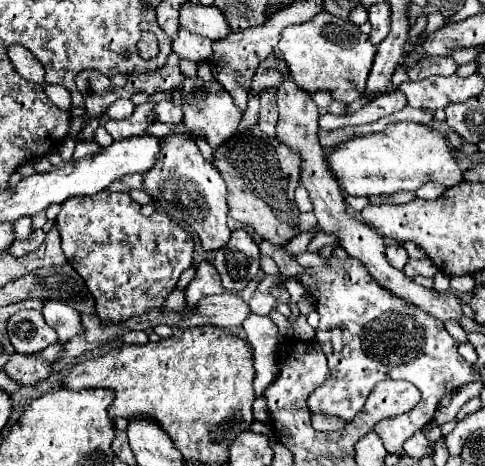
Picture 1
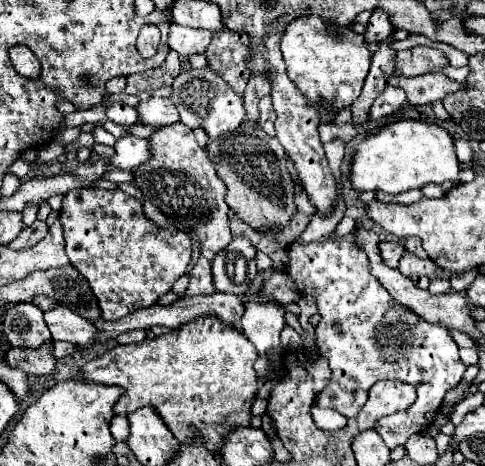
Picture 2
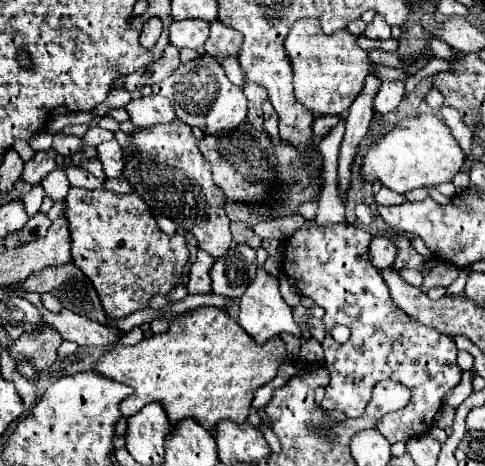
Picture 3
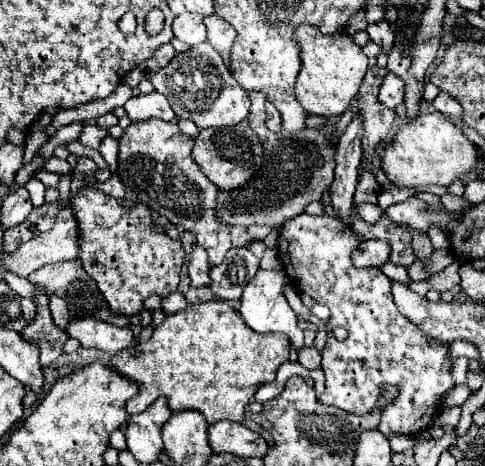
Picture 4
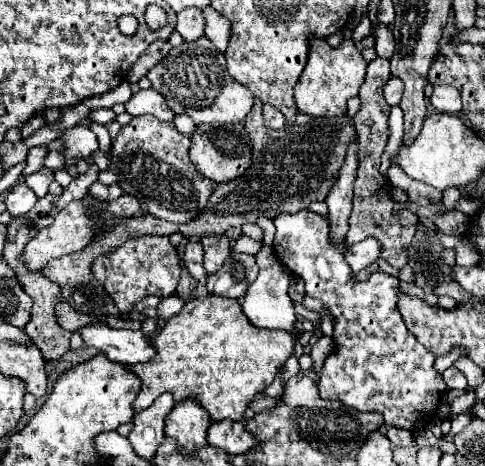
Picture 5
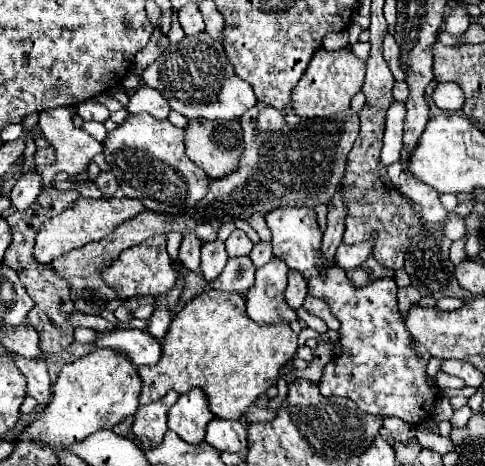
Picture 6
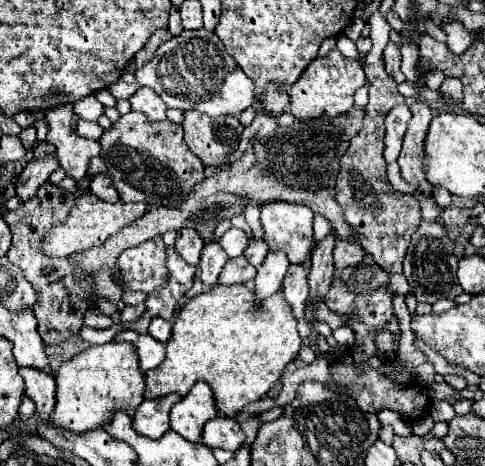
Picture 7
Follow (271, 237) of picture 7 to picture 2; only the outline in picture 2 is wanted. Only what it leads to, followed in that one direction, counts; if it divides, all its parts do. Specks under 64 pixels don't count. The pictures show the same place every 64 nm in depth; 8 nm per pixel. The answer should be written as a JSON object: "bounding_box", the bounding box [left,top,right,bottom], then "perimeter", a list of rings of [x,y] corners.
{"bounding_box":[288,234,466,450],"perimeter":[[[352,234],[336,240],[324,236],[304,246],[298,242],[290,244],[288,274],[300,294],[314,296],[322,316],[316,326],[316,342],[318,352],[330,362],[332,378],[328,386],[314,396],[314,404],[354,418],[366,404],[368,390],[378,380],[398,378],[416,388],[418,400],[406,412],[380,418],[376,422],[376,432],[390,450],[404,446],[412,434],[426,432],[444,394],[456,388],[466,372],[450,332],[440,324],[426,322],[388,296],[386,288],[370,276],[368,256],[352,248]]]}

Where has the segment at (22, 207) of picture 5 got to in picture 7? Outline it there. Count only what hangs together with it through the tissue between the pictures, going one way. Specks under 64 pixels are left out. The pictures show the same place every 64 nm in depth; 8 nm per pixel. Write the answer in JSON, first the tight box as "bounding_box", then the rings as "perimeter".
{"bounding_box":[16,154,56,202],"perimeter":[[[48,154],[42,160],[30,160],[16,180],[16,196],[20,202],[28,202],[56,168],[56,154]]]}

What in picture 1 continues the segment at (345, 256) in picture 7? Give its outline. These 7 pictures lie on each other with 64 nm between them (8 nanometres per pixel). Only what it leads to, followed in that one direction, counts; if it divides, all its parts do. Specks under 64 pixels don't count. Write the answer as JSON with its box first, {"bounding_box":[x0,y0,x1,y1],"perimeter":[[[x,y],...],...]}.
{"bounding_box":[386,244,408,268],"perimeter":[[[390,244],[388,248],[386,248],[386,256],[388,256],[388,262],[392,264],[392,266],[396,266],[396,268],[404,268],[406,266],[406,262],[408,262],[408,252],[404,250],[404,246],[402,244]]]}

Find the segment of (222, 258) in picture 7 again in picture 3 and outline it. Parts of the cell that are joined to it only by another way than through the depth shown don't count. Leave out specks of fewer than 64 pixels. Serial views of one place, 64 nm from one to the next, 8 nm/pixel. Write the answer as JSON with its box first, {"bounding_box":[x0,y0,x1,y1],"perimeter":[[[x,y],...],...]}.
{"bounding_box":[124,118,232,258],"perimeter":[[[176,118],[170,124],[140,128],[130,138],[140,144],[140,160],[130,160],[124,166],[124,178],[134,192],[138,192],[152,210],[162,212],[166,218],[174,220],[174,216],[180,216],[182,228],[196,236],[200,250],[208,252],[212,258],[224,256],[232,242],[228,230],[230,218],[224,212],[224,192],[214,184],[212,166],[198,150],[192,128]]]}

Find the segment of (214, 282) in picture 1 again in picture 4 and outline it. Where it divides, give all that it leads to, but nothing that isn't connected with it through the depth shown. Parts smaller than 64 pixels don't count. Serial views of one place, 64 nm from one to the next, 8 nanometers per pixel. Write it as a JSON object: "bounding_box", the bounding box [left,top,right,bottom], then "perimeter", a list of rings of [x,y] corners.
{"bounding_box":[188,246,210,286],"perimeter":[[[192,246],[190,252],[190,266],[188,266],[188,274],[192,280],[192,286],[208,286],[210,284],[210,266],[208,266],[208,254],[204,252],[204,248],[200,246]]]}

